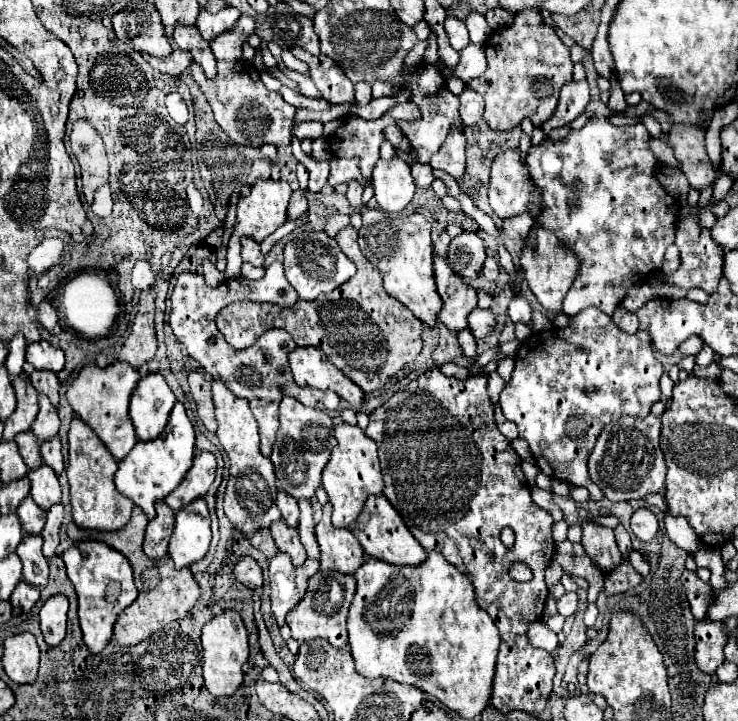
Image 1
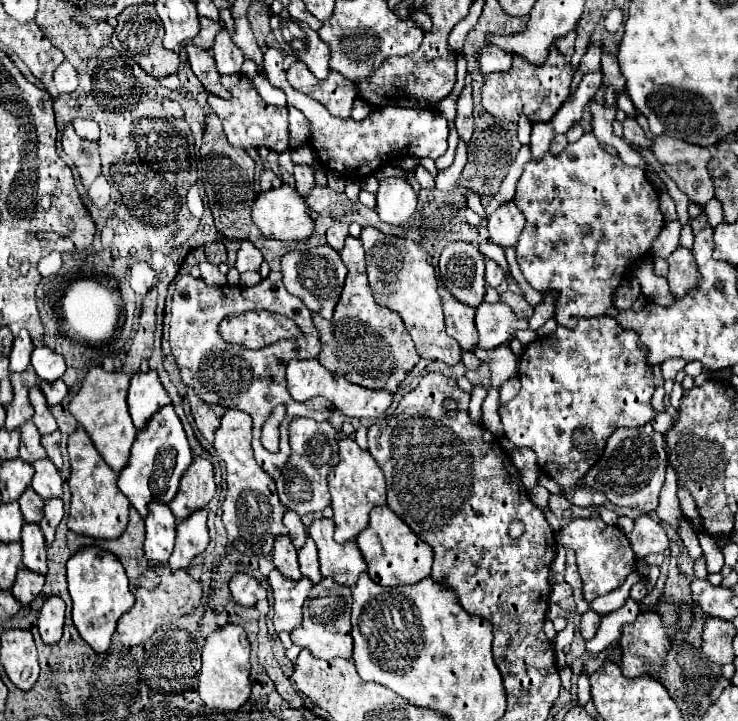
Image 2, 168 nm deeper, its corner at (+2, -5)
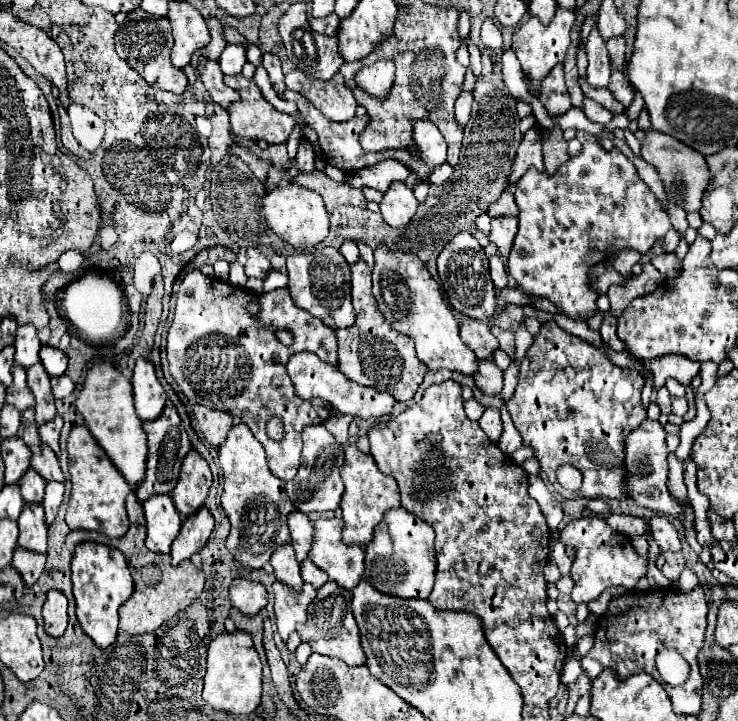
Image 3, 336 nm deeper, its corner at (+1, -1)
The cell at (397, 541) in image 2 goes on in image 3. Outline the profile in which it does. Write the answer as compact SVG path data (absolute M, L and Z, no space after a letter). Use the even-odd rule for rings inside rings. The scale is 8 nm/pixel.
M392 508L374 528L372 540L366 544L366 572L364 578L380 592L400 598L426 598L432 592L436 572L434 530L424 520L412 516L404 508ZM394 566L404 566L394 576Z

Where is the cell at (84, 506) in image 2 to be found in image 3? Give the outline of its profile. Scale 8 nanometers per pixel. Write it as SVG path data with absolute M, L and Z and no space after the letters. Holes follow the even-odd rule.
M74 426L68 436L68 464L72 478L72 496L66 510L66 524L70 528L96 530L108 538L124 536L128 530L124 502L130 492L130 484L124 480L124 476L120 476L118 468L110 462L86 426Z

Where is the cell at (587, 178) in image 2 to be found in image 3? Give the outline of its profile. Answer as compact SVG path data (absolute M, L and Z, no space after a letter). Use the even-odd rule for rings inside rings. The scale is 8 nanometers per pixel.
M592 140L584 142L582 152L564 162L554 174L530 168L516 184L514 198L520 210L520 228L508 256L508 272L514 276L516 284L524 288L524 292L548 298L560 310L560 314L572 320L588 320L598 310L596 300L600 294L594 290L590 280L590 270L598 262L624 248L634 248L640 254L646 254L654 240L666 236L666 232L672 228L668 214L660 206L654 192L638 176L634 164L620 150L614 148L606 152Z

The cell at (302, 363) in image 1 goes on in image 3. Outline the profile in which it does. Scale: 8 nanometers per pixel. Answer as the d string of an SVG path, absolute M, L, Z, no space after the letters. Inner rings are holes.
M294 354L288 360L288 376L294 384L296 396L300 396L302 400L310 400L310 398L322 398L328 400L338 412L350 414L350 416L358 416L358 418L380 418L392 412L394 406L394 398L388 392L380 392L376 388L368 388L368 386L360 386L352 380L348 380L334 364L326 364L322 362L316 354Z

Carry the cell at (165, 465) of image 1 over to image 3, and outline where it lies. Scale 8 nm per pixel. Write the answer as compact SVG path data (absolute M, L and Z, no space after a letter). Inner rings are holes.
M170 400L166 402L166 408L162 410L162 414L156 420L146 420L142 424L142 428L148 436L148 460L146 460L146 476L136 486L136 496L140 502L148 500L154 494L170 494L174 490L174 486L178 482L182 460L188 454L188 450L192 448L192 444L186 436L186 430L180 422L180 416Z

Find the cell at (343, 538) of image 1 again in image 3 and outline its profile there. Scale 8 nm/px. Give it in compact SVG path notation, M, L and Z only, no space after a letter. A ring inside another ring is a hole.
M340 518L316 520L310 558L330 580L352 590L364 574L364 550L362 546L346 546L340 538L340 530Z

